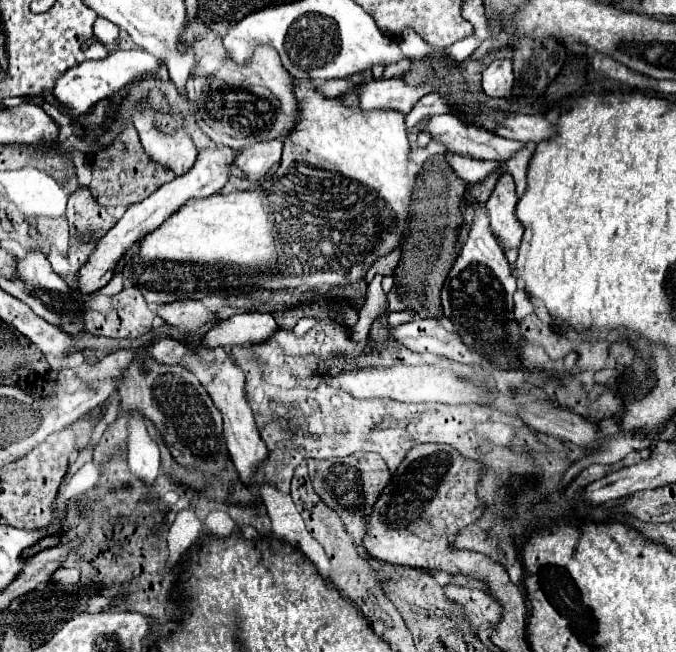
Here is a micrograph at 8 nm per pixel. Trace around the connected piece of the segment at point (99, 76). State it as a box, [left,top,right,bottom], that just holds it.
[53,49,159,115]

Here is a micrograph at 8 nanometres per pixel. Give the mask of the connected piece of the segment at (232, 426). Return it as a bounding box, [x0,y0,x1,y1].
[149,339,265,483]

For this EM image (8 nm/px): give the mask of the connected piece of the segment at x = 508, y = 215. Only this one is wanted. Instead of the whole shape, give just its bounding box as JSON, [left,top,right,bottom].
[485,173,523,251]

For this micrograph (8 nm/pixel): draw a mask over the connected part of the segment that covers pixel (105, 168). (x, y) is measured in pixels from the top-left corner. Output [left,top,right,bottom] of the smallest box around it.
[89,123,175,205]

